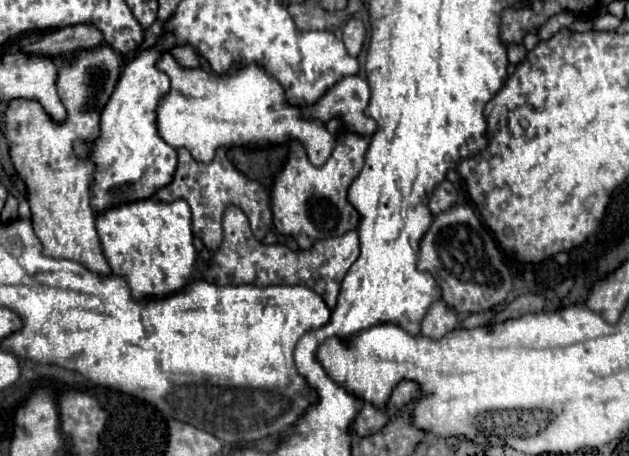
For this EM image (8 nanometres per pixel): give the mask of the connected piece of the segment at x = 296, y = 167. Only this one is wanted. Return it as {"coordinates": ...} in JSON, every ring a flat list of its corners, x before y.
{"coordinates":[[332,117,326,129,336,137,336,149,322,167,314,167,300,141,290,141,290,155,282,171,274,177,270,191,270,209,274,217,274,227,282,235,294,237,300,249,310,249,318,239,338,237,358,227,358,213,348,203,346,191,356,179,364,165,364,153,368,149,368,139,354,131,344,129,340,117]]}

